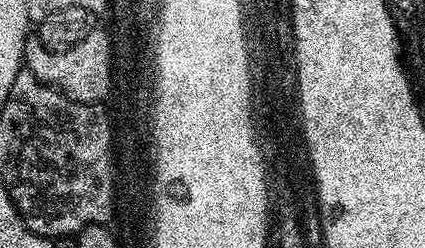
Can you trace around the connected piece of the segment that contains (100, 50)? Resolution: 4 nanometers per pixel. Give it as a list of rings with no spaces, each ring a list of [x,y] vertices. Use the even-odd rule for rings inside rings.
[[[87,30],[71,47],[63,51],[46,51],[40,40],[27,38],[22,51],[25,70],[31,71],[42,83],[74,100],[75,103],[101,104],[106,94],[112,91],[112,48],[111,39],[105,30]]]

